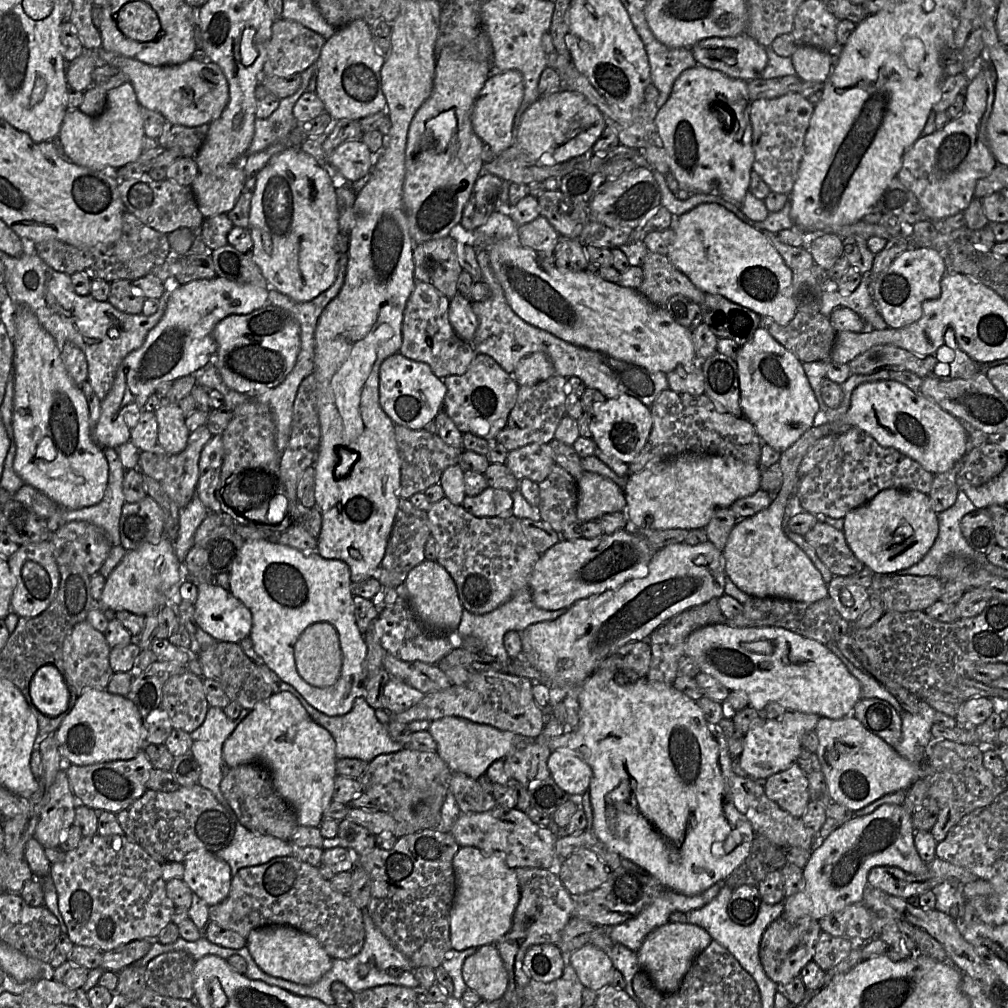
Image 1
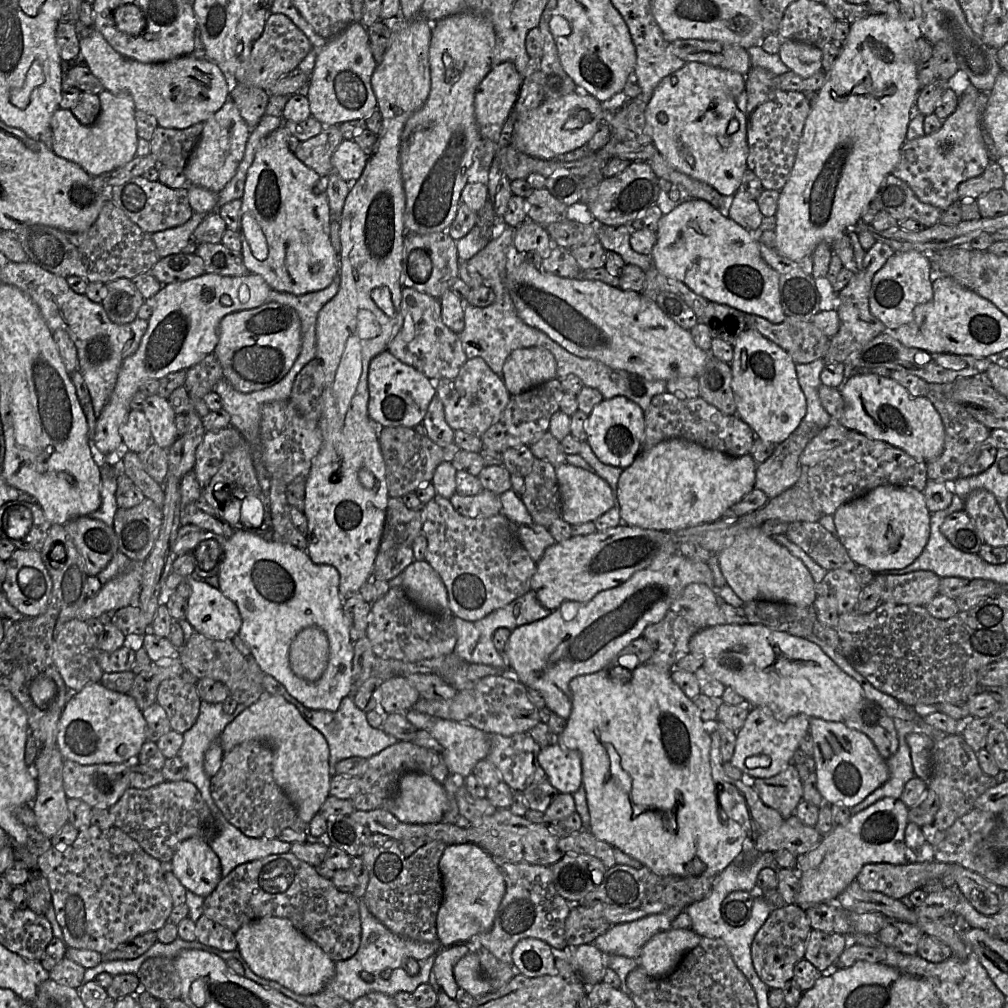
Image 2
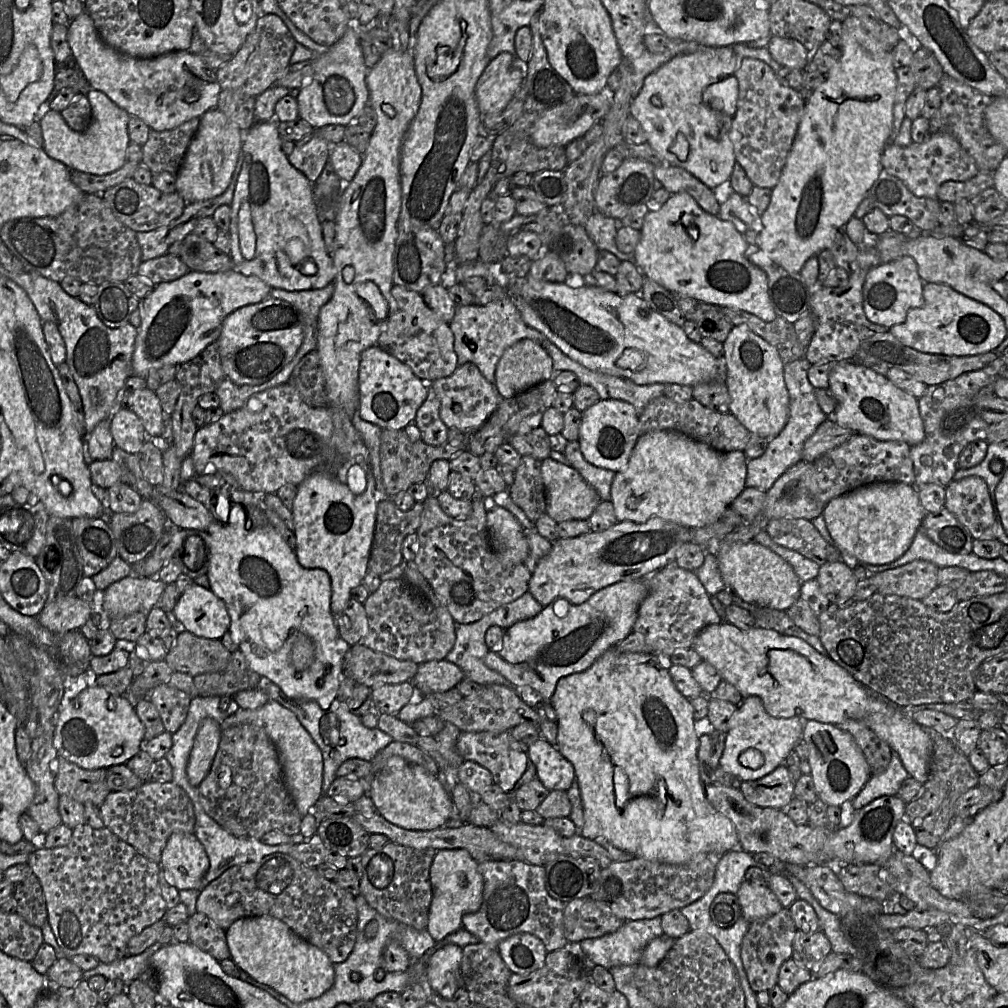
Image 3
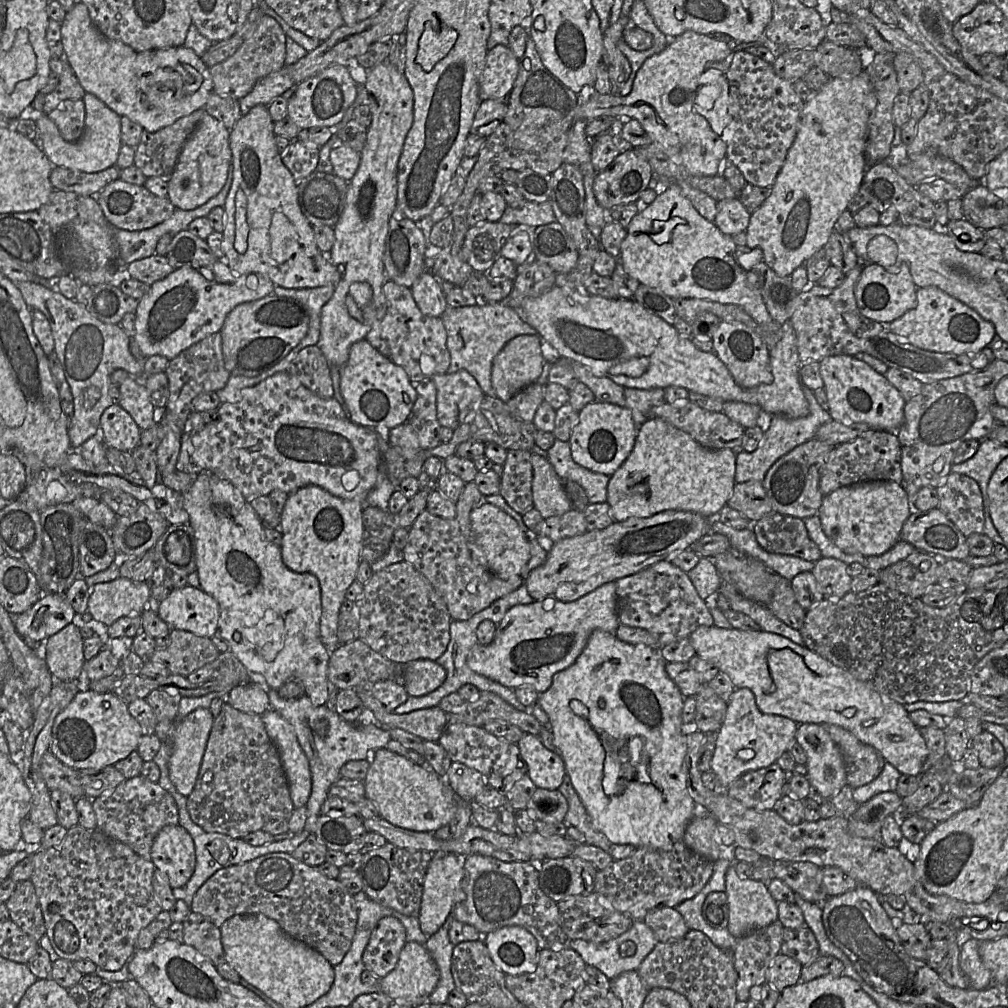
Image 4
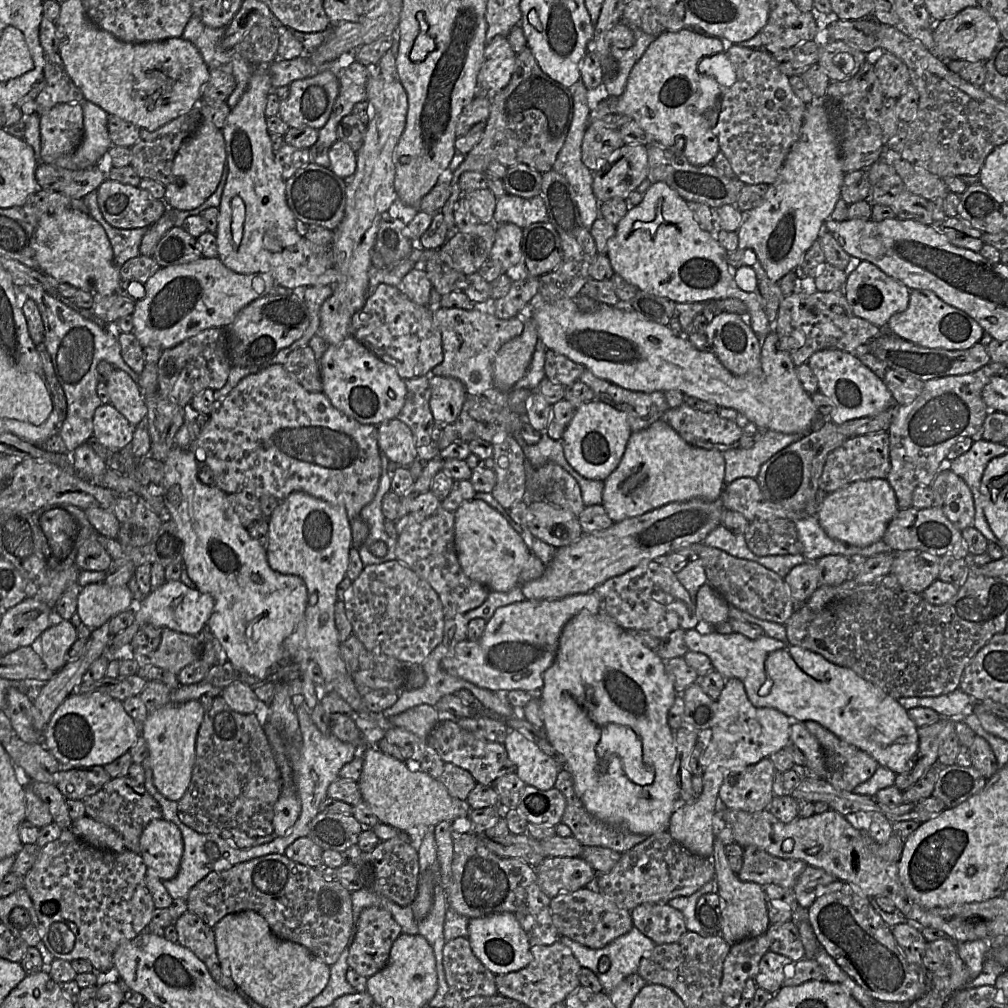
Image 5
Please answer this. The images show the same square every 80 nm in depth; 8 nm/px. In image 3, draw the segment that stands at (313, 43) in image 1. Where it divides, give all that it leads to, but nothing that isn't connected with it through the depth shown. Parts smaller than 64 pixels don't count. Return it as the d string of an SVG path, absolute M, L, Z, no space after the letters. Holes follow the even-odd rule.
M265 14L259 17L253 31L235 55L216 70L222 90L242 92L256 97L275 85L290 65L290 58L296 47L296 40L280 17Z

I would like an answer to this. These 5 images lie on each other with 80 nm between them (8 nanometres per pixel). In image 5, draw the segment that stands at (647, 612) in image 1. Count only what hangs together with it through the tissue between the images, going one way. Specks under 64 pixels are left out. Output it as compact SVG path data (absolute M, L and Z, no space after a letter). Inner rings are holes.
M591 591L559 599L524 600L499 607L487 621L482 636L458 643L453 655L443 659L442 667L480 688L538 693L543 687L544 672L555 660L564 625L582 611L601 612L597 593Z

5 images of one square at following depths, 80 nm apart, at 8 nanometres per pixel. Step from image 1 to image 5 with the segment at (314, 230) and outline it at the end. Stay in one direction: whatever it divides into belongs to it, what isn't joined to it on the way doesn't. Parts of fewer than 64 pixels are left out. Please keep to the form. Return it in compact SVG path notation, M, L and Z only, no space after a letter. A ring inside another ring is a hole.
M267 67L253 68L248 86L239 102L231 109L222 133L226 147L226 164L228 174L223 188L221 202L218 206L217 238L218 258L234 272L249 274L255 272L270 273L278 284L295 289L315 285L334 285L339 279L335 267L322 273L314 273L306 266L302 251L297 251L297 242L301 235L297 232L297 219L289 208L285 196L285 179L281 167L275 161L270 133L267 130L265 108L272 87Z

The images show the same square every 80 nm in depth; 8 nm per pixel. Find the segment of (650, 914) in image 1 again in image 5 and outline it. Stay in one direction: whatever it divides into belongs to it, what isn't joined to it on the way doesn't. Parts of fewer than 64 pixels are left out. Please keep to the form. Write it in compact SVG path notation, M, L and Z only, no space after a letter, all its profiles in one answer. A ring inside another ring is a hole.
M632 927L626 934L617 937L606 946L598 949L589 948L562 935L559 941L572 950L582 967L589 968L597 975L603 991L608 994L610 994L624 978L636 973L641 959L656 946L650 938L642 934L636 927Z

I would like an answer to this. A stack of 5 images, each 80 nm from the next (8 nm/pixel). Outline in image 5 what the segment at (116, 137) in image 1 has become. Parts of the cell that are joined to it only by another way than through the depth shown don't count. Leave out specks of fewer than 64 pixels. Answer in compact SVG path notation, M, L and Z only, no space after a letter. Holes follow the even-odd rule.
M83 100L84 137L74 153L60 157L57 166L70 169L90 168L106 158L113 145L109 137L107 122L109 115L96 104Z

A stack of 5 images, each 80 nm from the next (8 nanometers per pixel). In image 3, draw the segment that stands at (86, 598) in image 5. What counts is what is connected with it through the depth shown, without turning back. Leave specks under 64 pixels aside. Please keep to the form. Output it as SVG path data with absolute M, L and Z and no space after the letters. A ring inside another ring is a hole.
M129 575L112 583L103 593L103 610L110 620L120 619L136 612L147 615L156 607L167 584L156 576Z

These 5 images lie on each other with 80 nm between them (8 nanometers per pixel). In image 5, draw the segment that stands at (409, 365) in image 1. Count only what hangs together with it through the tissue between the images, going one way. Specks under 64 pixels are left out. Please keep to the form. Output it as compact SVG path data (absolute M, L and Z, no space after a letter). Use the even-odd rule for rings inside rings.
M352 335L337 345L327 345L319 360L322 392L331 404L362 424L380 423L397 418L406 398L404 380L394 366L385 363Z

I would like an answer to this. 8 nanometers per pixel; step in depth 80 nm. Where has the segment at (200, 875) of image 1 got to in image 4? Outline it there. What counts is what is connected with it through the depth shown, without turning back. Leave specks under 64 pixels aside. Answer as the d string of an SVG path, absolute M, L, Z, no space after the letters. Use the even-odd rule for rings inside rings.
M179 824L164 826L153 841L151 861L171 888L184 886L191 878L196 864L192 837Z

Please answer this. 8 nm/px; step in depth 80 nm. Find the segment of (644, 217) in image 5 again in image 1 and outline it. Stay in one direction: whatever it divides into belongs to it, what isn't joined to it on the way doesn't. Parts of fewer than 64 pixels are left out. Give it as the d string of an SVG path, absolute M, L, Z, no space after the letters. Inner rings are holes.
M715 203L700 204L675 217L670 228L675 232L675 240L666 256L702 292L721 295L761 317L771 318L781 326L789 324L794 318L797 305L793 297L792 272L762 231L756 230L732 212Z

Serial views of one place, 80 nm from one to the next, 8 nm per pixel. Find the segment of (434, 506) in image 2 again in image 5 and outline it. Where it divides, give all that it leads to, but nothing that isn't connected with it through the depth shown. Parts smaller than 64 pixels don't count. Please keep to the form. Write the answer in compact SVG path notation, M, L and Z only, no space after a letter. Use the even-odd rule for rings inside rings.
M454 480L450 493L431 515L408 514L396 520L398 539L397 561L412 569L424 579L439 596L446 619L479 607L488 597L490 590L483 584L465 575L459 564L455 544L455 513L467 500L475 498L476 490L469 480Z

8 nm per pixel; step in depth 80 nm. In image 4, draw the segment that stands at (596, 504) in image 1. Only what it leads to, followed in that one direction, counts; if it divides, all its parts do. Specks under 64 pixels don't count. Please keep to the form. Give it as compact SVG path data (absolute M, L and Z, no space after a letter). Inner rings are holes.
M533 453L531 463L534 508L543 518L562 515L571 510L572 503L564 489L562 478L557 474L545 453Z

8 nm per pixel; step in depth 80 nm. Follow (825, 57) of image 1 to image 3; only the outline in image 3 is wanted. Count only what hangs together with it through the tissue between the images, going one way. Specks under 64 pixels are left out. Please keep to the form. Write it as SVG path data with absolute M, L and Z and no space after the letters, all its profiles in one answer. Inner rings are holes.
M771 36L767 49L781 66L804 70L810 62L811 53L794 39Z

